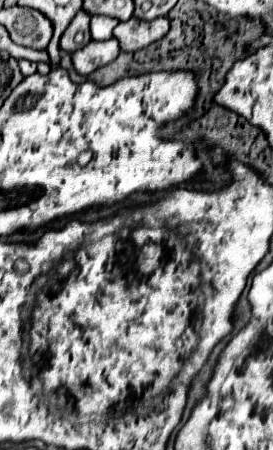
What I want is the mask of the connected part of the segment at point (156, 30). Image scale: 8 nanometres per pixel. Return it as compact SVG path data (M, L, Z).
M132 18L128 22L120 22L114 28L114 38L120 42L120 50L124 52L138 52L152 42L164 38L168 34L168 18L156 18L150 22Z

